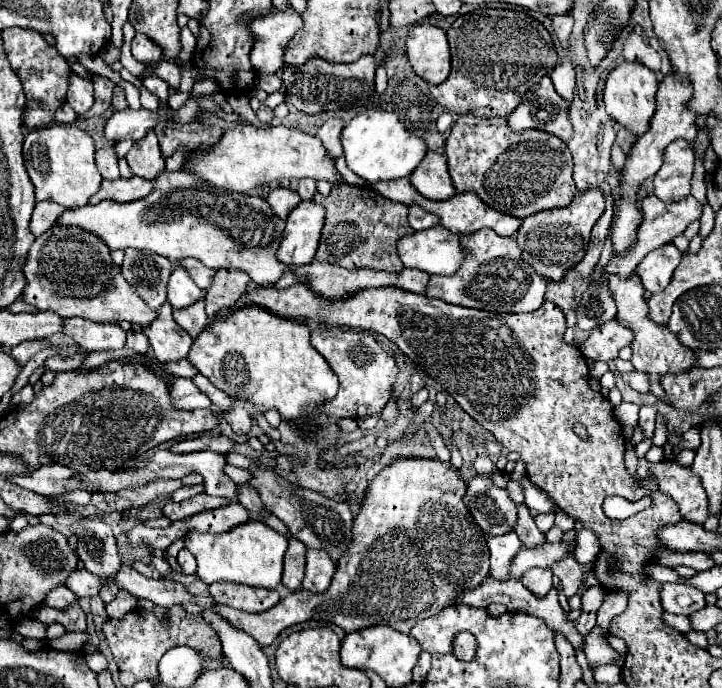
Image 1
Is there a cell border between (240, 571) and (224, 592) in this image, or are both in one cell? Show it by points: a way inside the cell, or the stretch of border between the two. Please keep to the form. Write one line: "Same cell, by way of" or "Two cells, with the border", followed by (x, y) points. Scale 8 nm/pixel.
Two cells, with the border (209, 586), (211, 586), (213, 583), (223, 582), (236, 583), (237, 585), (248, 585), (249, 587), (277, 590)

